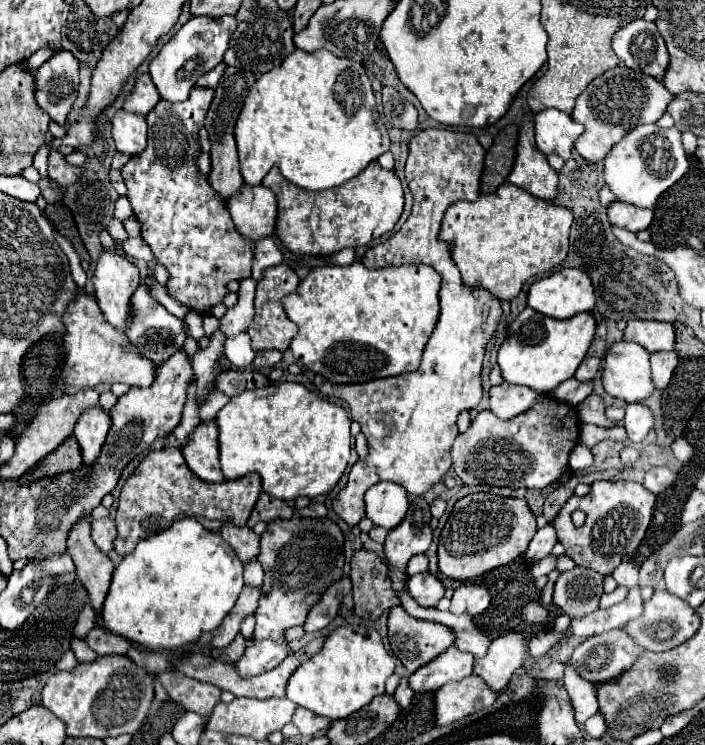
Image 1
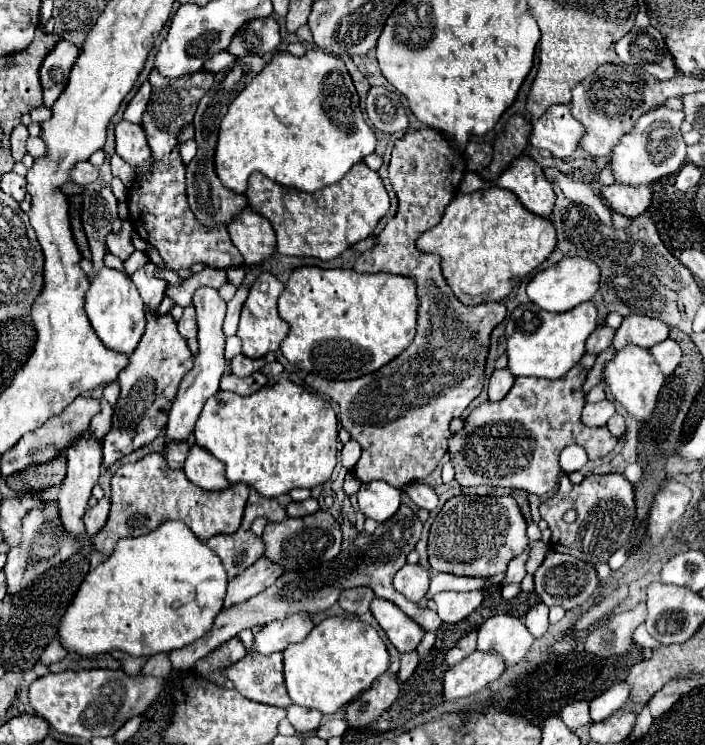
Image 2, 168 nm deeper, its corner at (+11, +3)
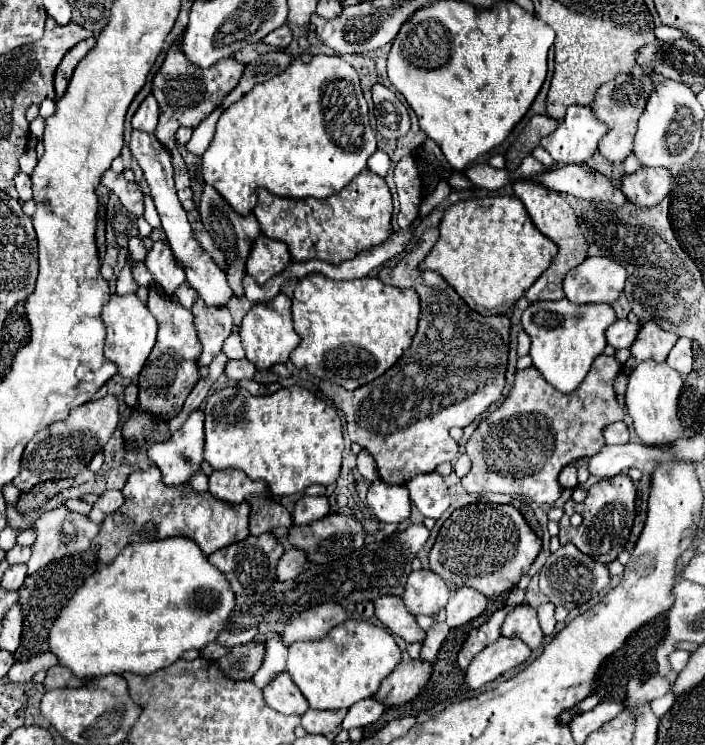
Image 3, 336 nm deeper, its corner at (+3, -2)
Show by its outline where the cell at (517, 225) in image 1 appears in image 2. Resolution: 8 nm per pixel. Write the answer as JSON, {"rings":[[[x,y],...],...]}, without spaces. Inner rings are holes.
{"rings":[[[491,186],[473,194],[457,194],[449,202],[441,222],[435,228],[427,230],[423,236],[419,236],[417,250],[437,254],[441,258],[443,276],[455,296],[467,306],[477,306],[483,302],[501,302],[521,278],[531,274],[553,252],[555,242],[555,228],[547,218],[531,214],[513,192],[499,186]]]}

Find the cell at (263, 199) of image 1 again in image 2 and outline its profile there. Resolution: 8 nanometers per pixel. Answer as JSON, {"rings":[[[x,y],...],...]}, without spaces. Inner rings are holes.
{"rings":[[[245,208],[229,226],[229,236],[239,248],[245,266],[257,266],[263,260],[271,258],[275,252],[275,232],[271,222],[263,216],[257,216],[251,208]]]}

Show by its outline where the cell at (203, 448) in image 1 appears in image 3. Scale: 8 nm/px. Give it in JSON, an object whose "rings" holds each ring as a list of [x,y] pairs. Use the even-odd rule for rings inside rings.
{"rings":[[[213,471],[209,475],[209,493],[227,503],[243,503],[251,495],[267,495],[267,487],[261,481],[251,481],[243,471]]]}

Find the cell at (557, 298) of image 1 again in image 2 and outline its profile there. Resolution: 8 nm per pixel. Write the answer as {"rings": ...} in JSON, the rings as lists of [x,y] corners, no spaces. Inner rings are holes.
{"rings":[[[565,258],[559,264],[537,272],[527,286],[527,294],[543,310],[567,312],[567,310],[571,310],[571,308],[579,306],[581,302],[587,302],[595,296],[595,292],[599,290],[599,278],[601,278],[601,270],[593,260]]]}

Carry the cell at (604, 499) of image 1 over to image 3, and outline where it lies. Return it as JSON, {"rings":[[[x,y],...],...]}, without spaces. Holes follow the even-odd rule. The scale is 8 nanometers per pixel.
{"rings":[[[617,475],[617,477],[609,477],[609,479],[601,479],[597,485],[589,487],[587,491],[587,499],[583,503],[577,503],[573,499],[569,499],[563,509],[565,515],[559,521],[559,541],[561,545],[565,543],[573,543],[579,551],[583,551],[585,555],[601,561],[601,563],[611,563],[613,559],[617,559],[617,555],[625,549],[631,527],[633,527],[633,519],[635,519],[635,485],[631,481],[629,475]],[[573,513],[581,513],[583,515],[583,523],[579,527],[571,527],[569,517]]]}

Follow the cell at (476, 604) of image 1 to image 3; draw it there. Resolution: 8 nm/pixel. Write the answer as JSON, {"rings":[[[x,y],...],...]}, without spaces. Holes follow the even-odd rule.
{"rings":[[[459,587],[447,603],[447,625],[459,627],[467,621],[479,617],[487,607],[487,597],[479,591],[473,591],[471,587]]]}

